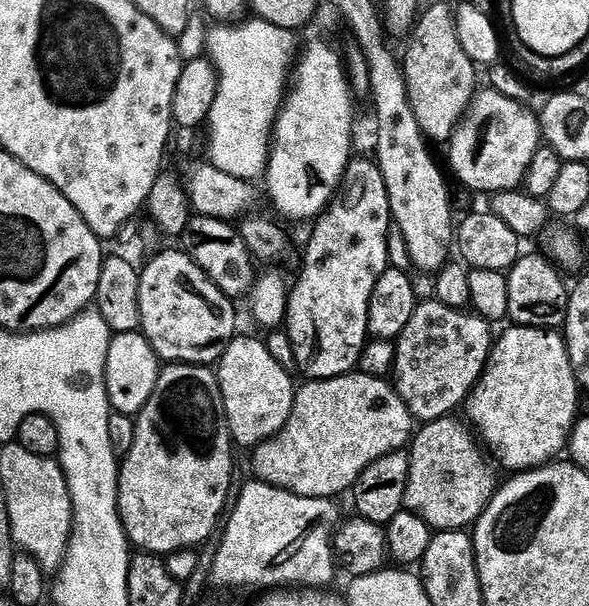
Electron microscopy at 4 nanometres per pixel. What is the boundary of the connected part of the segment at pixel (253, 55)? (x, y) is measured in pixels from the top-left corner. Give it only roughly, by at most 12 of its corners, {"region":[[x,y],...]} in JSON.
{"region":[[250,18],[207,36],[206,159],[258,181],[296,33]]}

